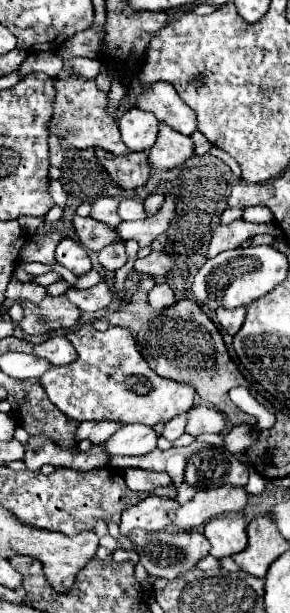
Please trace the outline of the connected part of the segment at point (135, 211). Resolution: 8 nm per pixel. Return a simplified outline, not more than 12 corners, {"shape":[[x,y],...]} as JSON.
{"shape":[[121,200],[119,216],[123,220],[145,220],[143,202]]}

